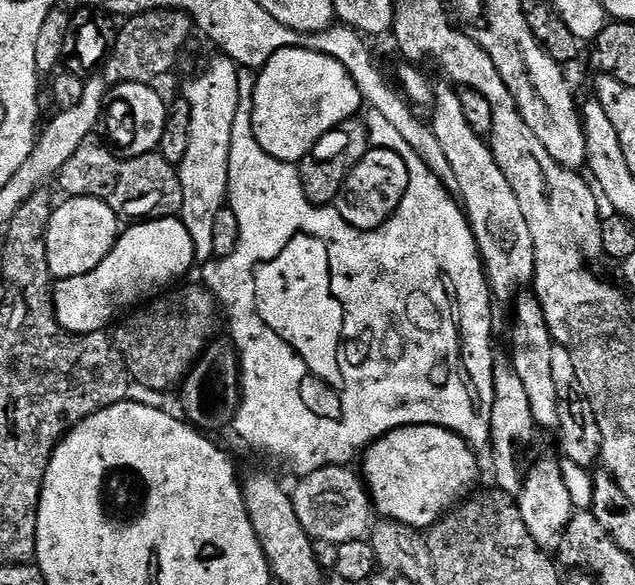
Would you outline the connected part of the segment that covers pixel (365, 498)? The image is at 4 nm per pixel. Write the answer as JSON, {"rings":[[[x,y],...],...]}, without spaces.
{"rings":[[[328,465],[295,482],[296,490],[293,488],[290,496],[298,523],[302,523],[309,537],[341,545],[369,536],[374,521],[370,494],[363,480],[357,474],[355,477],[352,471],[343,465]]]}

